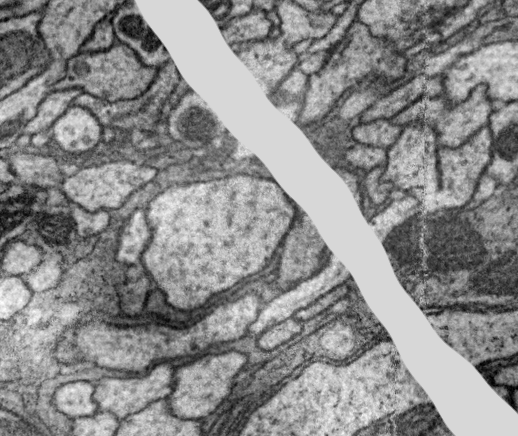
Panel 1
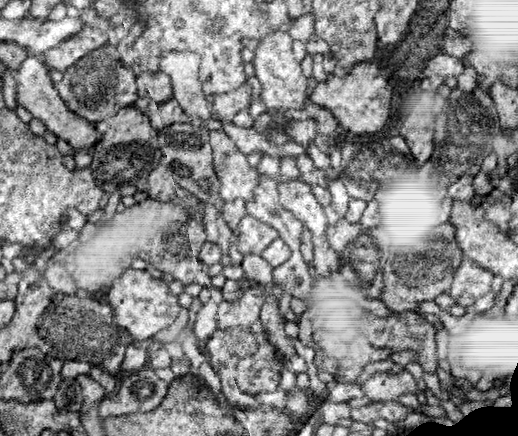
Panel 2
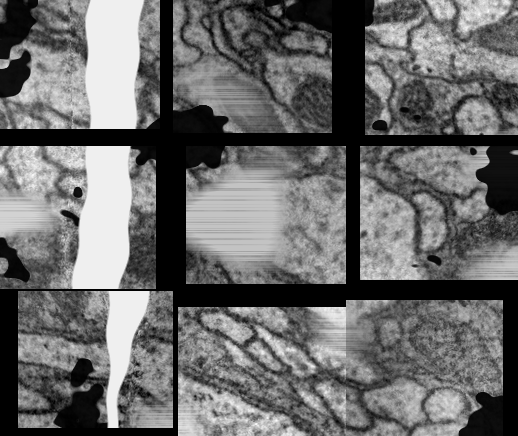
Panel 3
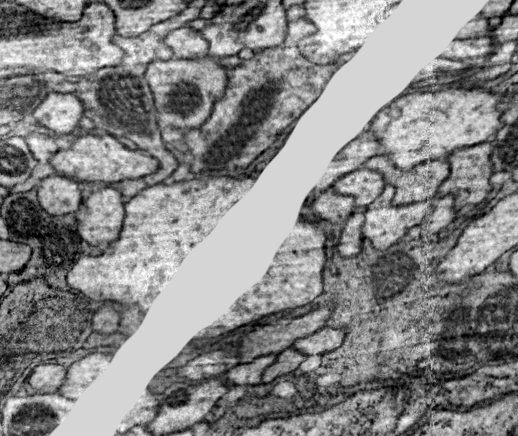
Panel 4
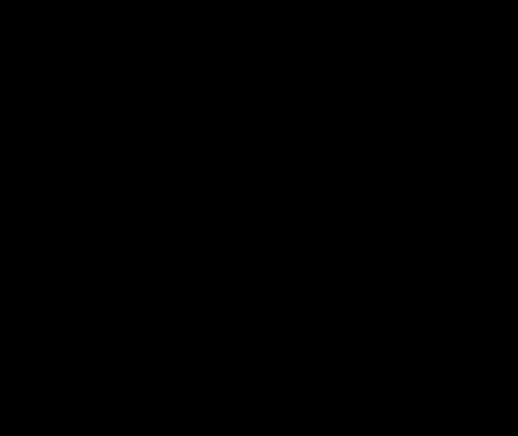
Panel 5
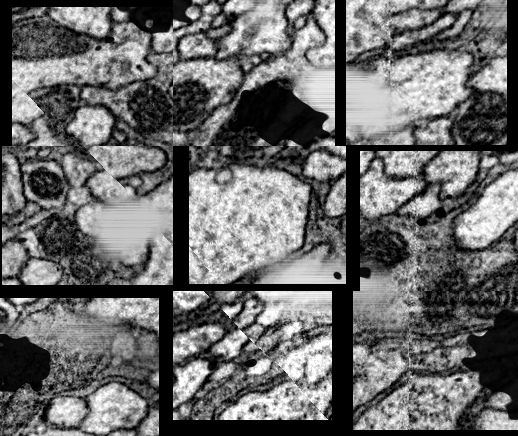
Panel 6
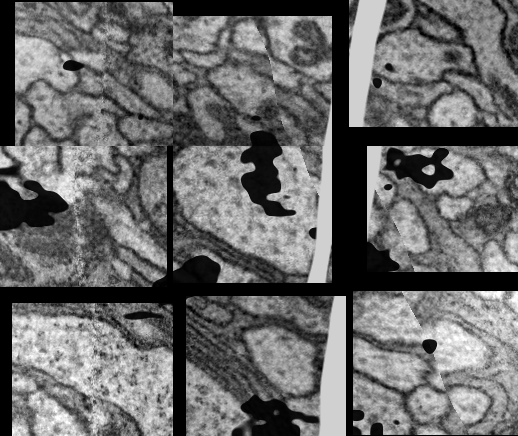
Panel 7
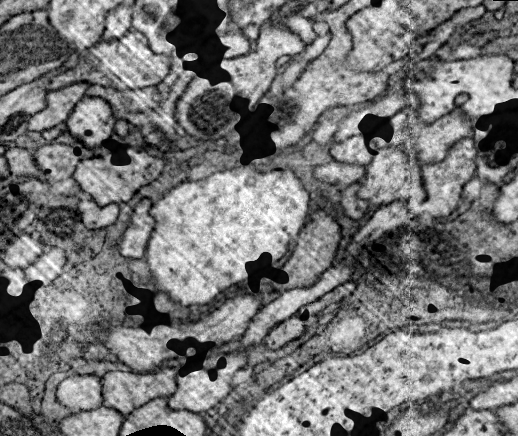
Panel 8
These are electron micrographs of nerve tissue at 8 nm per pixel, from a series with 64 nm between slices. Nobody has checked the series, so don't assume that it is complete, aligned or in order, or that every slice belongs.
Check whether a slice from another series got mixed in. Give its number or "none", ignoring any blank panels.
2

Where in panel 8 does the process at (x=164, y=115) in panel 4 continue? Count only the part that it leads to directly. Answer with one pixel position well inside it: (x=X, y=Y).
(x=218, y=100)

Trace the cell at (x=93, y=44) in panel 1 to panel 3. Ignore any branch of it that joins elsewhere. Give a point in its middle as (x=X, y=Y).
(x=441, y=9)

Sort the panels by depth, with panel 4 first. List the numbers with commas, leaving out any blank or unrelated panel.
4, 6, 3, 8, 1, 7

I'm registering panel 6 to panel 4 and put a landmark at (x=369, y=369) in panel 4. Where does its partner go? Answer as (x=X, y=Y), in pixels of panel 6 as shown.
(x=323, y=323)

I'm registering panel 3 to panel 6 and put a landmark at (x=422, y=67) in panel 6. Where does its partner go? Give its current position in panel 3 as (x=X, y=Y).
(x=37, y=59)

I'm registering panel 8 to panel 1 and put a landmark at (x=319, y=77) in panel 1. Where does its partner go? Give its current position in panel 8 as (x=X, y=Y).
(x=300, y=92)

